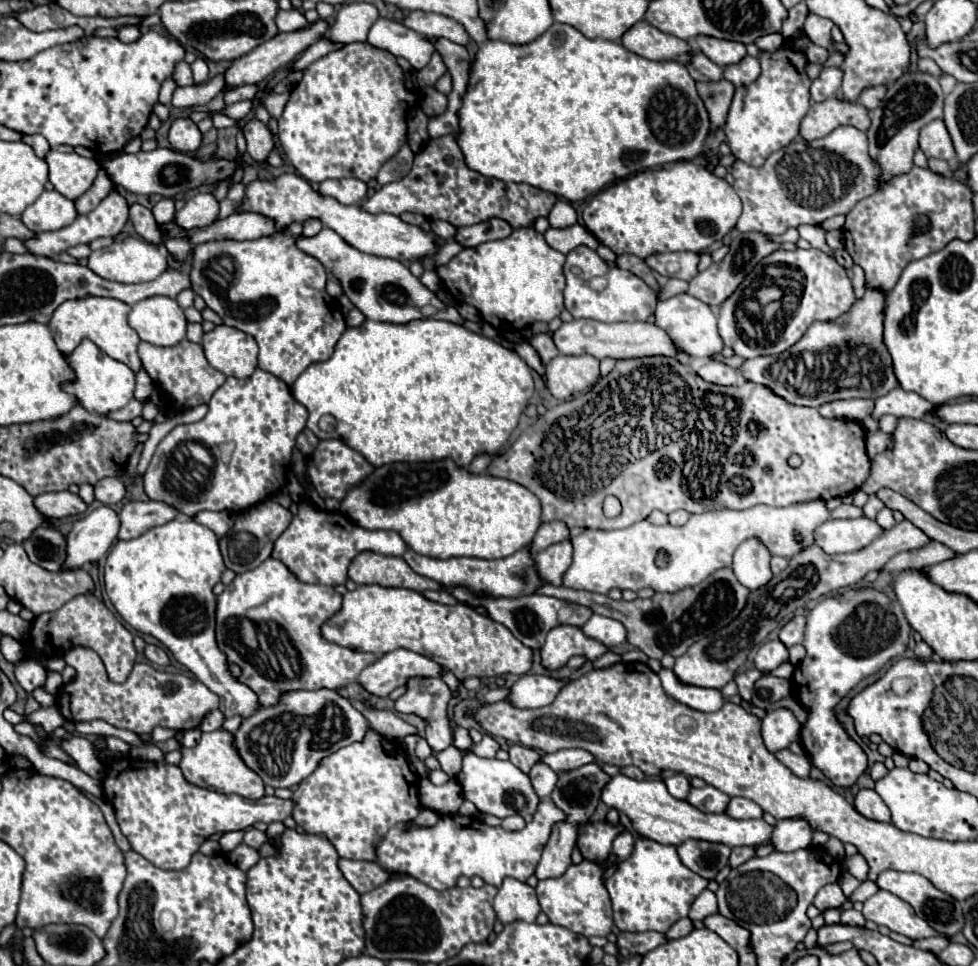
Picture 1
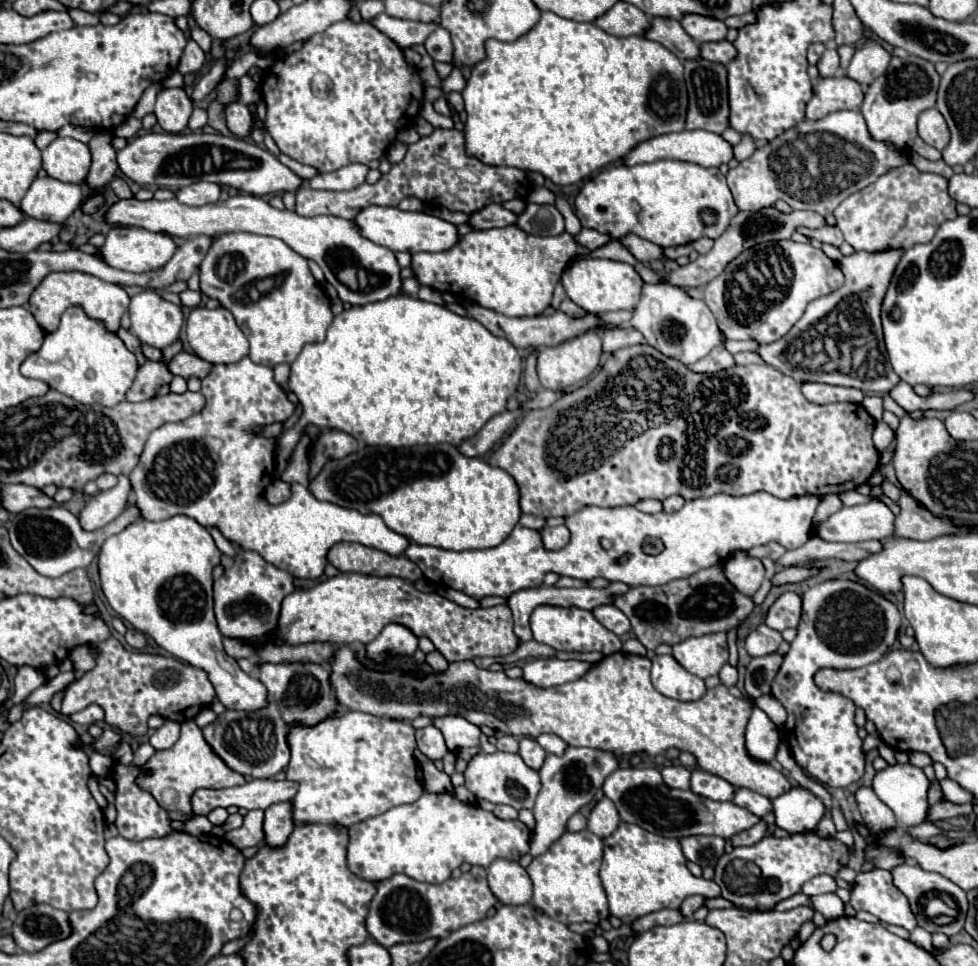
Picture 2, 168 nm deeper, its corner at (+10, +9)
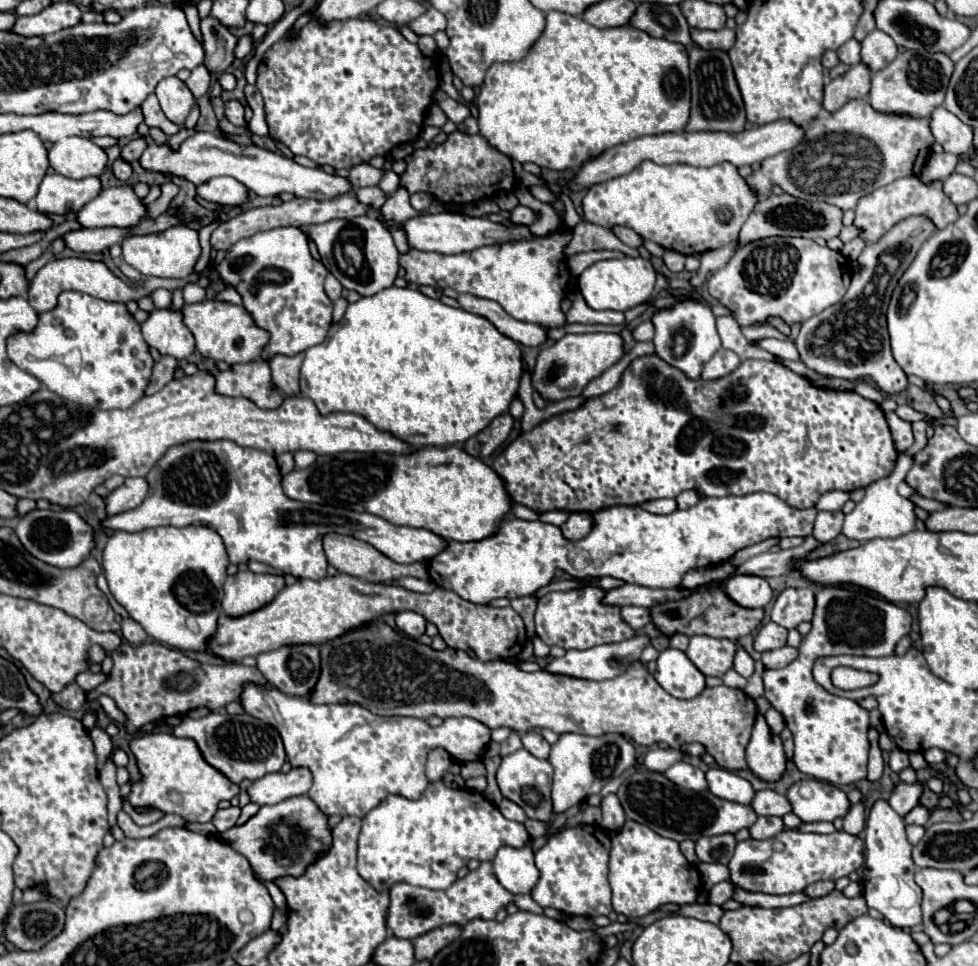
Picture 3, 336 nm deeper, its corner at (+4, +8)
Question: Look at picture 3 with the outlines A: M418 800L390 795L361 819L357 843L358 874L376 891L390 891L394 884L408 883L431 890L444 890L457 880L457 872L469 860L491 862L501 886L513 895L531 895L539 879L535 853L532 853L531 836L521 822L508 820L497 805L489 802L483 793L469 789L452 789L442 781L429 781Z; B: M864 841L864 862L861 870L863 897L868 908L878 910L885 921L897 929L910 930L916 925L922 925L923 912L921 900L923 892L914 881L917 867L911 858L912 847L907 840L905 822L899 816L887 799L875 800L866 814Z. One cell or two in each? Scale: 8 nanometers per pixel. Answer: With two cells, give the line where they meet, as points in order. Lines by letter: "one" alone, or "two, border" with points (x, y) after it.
A: two, border (529, 843), (519, 848), (503, 845), (495, 853), (491, 862)
B: one

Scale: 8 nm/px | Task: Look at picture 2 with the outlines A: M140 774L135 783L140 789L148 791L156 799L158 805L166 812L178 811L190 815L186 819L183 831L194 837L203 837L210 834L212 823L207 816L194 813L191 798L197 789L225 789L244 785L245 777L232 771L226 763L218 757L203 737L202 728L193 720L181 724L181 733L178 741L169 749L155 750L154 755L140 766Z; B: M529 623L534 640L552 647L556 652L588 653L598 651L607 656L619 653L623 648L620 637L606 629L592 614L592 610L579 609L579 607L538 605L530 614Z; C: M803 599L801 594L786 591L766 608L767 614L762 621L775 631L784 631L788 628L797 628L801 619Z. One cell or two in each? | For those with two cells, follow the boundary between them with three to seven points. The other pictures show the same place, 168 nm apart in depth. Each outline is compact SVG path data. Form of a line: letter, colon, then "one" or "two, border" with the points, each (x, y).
A: one
B: one
C: one

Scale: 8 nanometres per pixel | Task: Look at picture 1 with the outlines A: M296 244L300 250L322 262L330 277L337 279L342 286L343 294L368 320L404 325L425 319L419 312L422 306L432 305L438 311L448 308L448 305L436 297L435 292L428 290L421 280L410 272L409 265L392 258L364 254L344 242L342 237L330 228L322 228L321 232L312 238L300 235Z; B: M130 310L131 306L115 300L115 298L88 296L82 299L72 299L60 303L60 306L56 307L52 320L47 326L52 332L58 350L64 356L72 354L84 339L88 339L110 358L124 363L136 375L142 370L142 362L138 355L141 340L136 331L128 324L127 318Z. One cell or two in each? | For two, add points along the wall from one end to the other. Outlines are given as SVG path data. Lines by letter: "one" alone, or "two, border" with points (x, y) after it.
A: one
B: one

